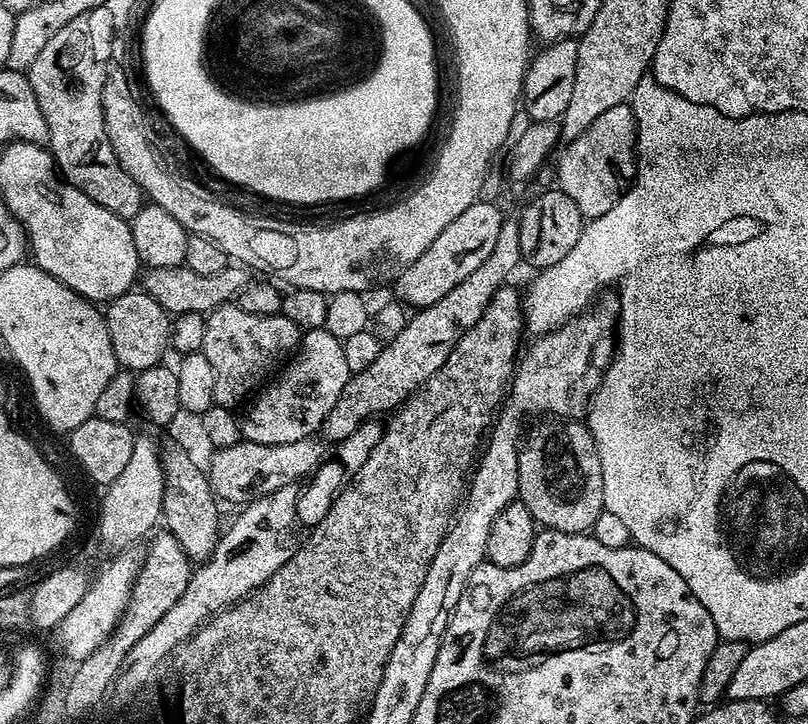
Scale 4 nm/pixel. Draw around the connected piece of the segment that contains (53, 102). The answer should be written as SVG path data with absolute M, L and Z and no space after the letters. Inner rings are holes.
M60 30L46 42L42 52L27 68L26 75L34 90L34 98L38 98L40 113L42 118L46 118L47 147L60 175L68 183L94 198L98 206L106 206L106 210L130 222L142 206L142 193L138 182L134 182L134 178L130 178L130 174L126 174L118 162L114 146L110 146L104 115L100 113L102 78L80 76L76 68L84 68L84 64L72 64L72 60L64 60L64 32ZM56 64L60 64L60 68L56 68Z

